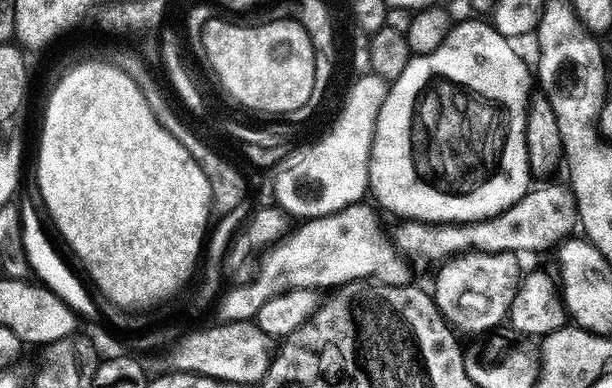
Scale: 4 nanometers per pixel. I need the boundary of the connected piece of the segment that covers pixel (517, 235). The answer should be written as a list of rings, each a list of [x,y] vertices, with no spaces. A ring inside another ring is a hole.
[[[550,184],[547,188],[535,187],[527,191],[526,195],[520,197],[508,210],[504,210],[498,216],[490,216],[487,220],[472,220],[468,224],[428,224],[421,220],[406,220],[396,232],[396,243],[403,253],[416,252],[424,260],[445,261],[448,257],[465,249],[467,246],[477,246],[488,252],[538,252],[541,248],[553,249],[561,245],[562,241],[571,235],[570,232],[578,224],[578,207],[574,205],[574,194],[569,187],[558,184]]]

